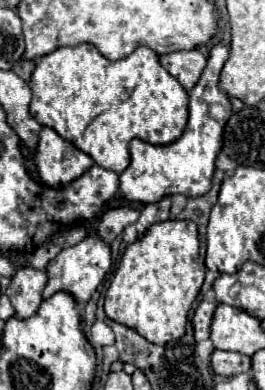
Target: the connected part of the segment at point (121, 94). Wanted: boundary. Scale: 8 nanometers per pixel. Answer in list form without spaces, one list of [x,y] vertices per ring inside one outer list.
[[[88,43],[78,45],[78,47],[60,47],[60,49],[56,49],[54,53],[44,55],[44,57],[40,57],[40,59],[36,61],[36,69],[34,69],[34,73],[32,73],[32,81],[30,81],[30,83],[32,83],[32,117],[34,117],[40,125],[46,125],[46,127],[54,129],[60,137],[64,137],[66,141],[70,141],[70,143],[72,143],[76,149],[80,149],[82,153],[90,155],[96,165],[100,165],[100,167],[104,167],[104,169],[112,169],[112,171],[116,171],[116,173],[122,173],[122,171],[128,167],[128,143],[130,143],[134,137],[138,137],[138,139],[142,139],[142,141],[146,141],[146,143],[152,143],[152,145],[170,145],[170,143],[174,143],[174,141],[182,135],[182,131],[184,131],[184,127],[186,127],[186,121],[188,121],[188,93],[186,93],[184,87],[160,65],[158,55],[156,55],[150,47],[138,47],[138,49],[134,49],[128,57],[118,59],[118,61],[108,61],[104,55],[100,55],[100,51],[98,51],[96,47],[92,47],[92,45],[88,45]]]

